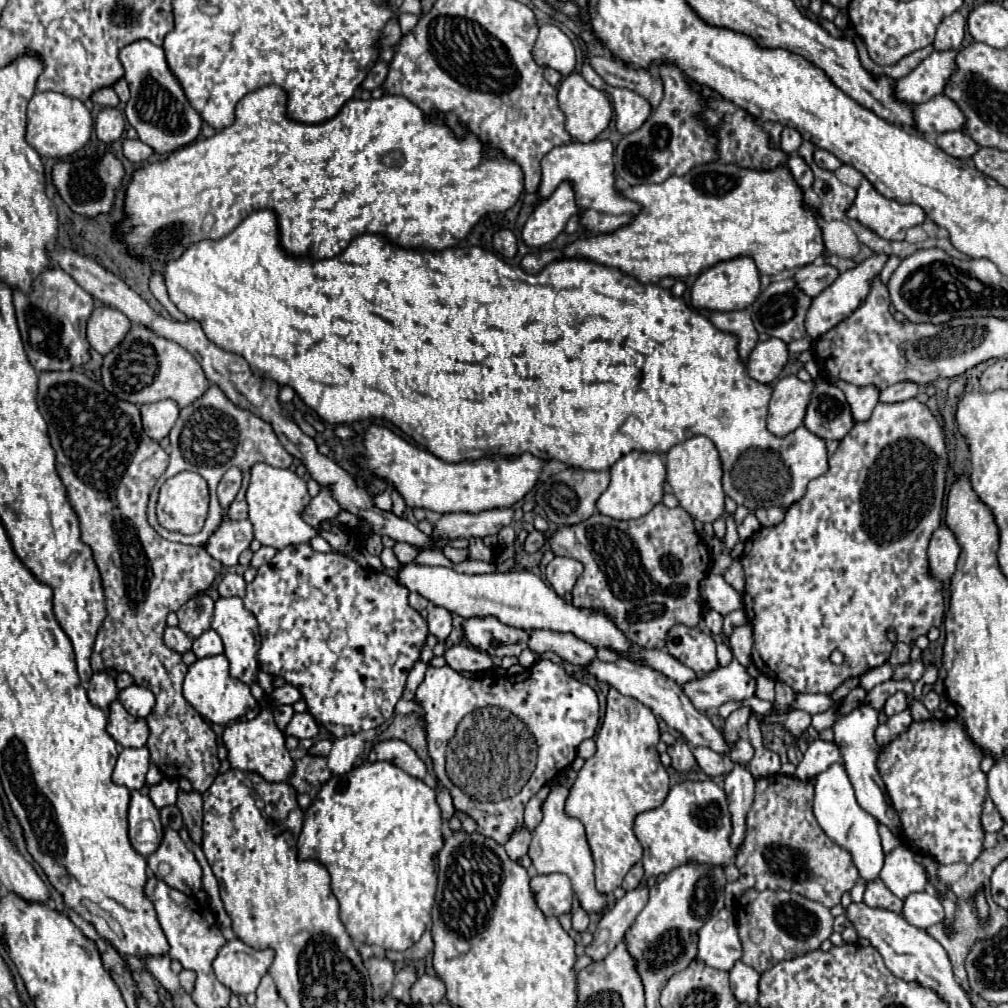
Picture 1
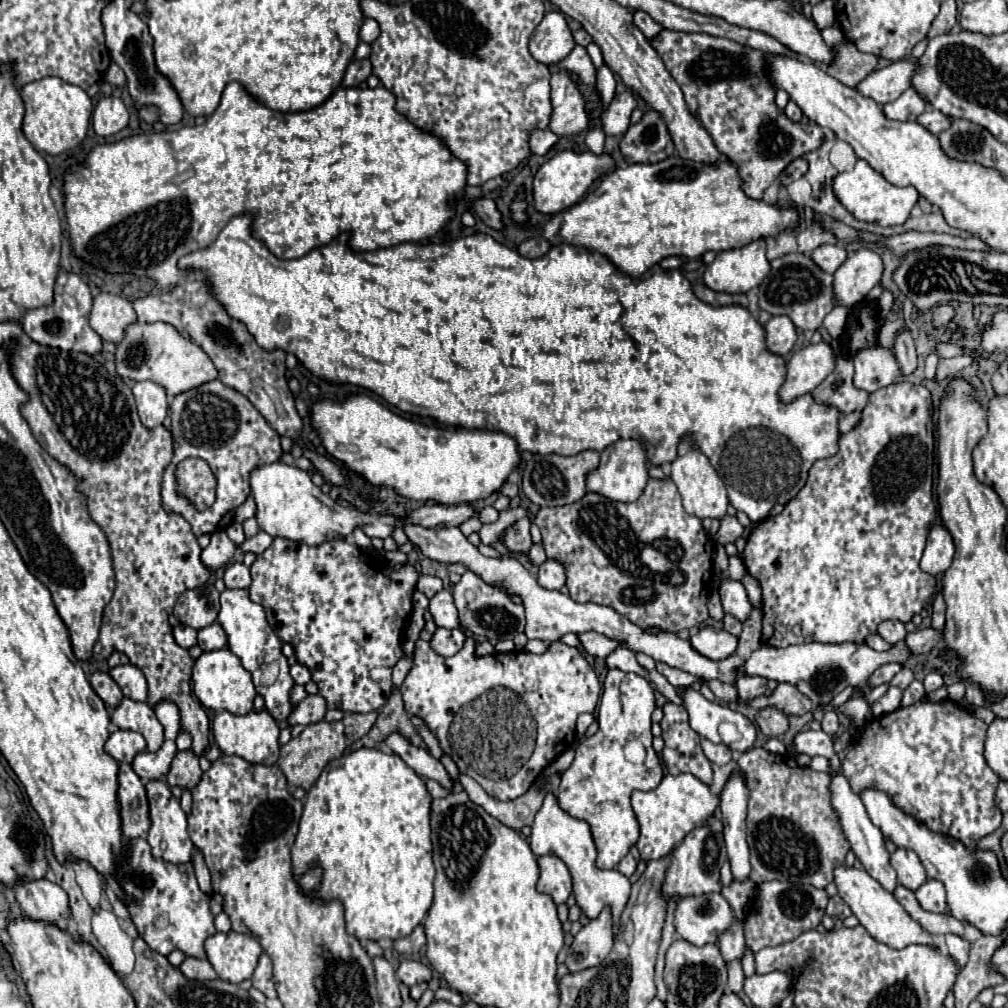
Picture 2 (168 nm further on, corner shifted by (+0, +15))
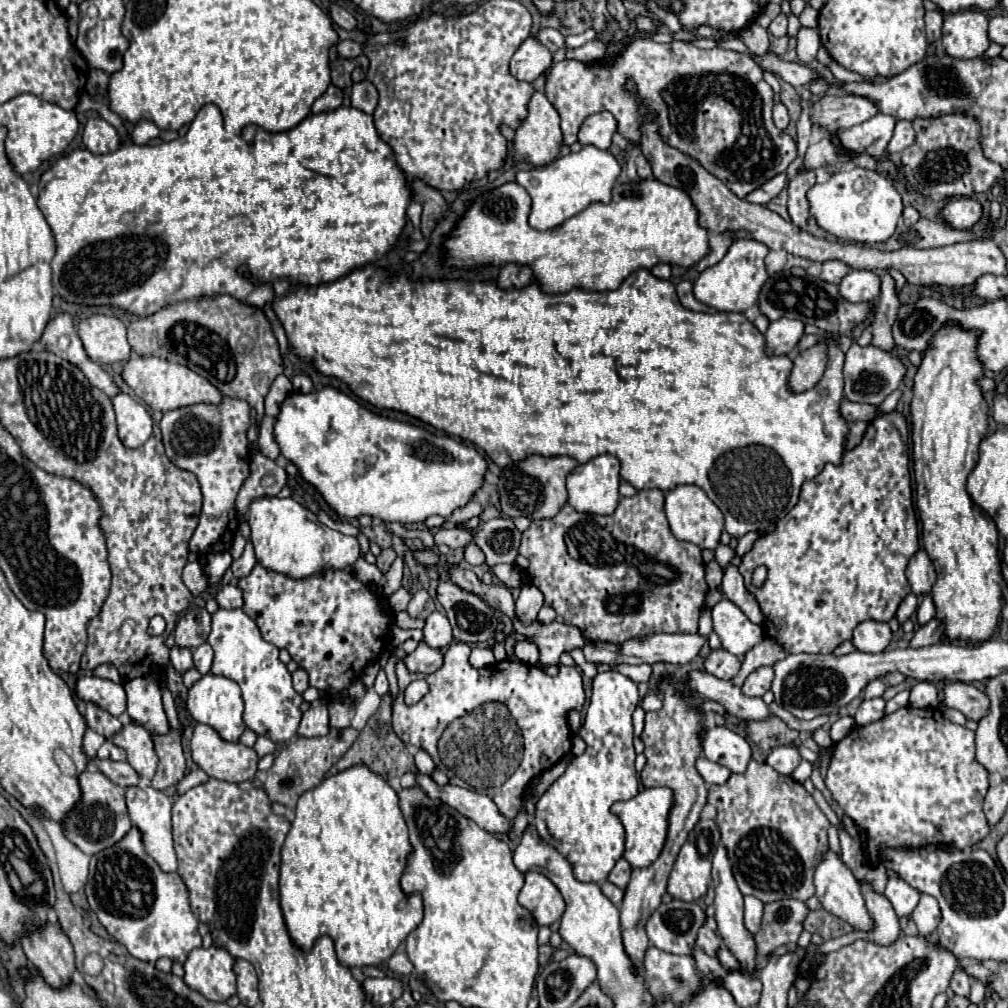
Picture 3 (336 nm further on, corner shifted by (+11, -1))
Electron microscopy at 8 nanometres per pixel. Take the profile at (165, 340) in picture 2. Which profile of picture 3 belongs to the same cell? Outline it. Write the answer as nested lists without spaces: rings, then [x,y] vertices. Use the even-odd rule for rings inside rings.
[[[132,356],[124,366],[122,378],[136,392],[138,398],[142,398],[152,410],[160,410],[160,412],[168,412],[192,404],[220,404],[224,398],[214,384],[210,384],[206,378],[192,372],[190,368],[154,356]]]

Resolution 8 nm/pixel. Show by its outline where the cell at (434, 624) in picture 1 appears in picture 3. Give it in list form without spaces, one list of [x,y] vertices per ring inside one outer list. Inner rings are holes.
[[[432,612],[426,618],[426,626],[424,626],[424,642],[430,648],[436,650],[446,650],[452,644],[452,626],[448,622],[448,618],[442,612]]]

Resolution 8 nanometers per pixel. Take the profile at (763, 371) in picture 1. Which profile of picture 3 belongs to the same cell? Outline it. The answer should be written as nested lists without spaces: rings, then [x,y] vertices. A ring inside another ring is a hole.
[[[778,318],[776,322],[770,322],[770,328],[766,332],[766,352],[770,356],[788,354],[798,344],[802,334],[804,334],[804,322]]]

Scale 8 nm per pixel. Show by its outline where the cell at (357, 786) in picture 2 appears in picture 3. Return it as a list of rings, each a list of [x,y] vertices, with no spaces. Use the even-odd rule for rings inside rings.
[[[356,766],[306,790],[298,798],[296,818],[284,840],[280,864],[280,908],[294,946],[310,950],[318,936],[330,936],[338,962],[346,968],[386,962],[398,944],[420,924],[424,910],[420,894],[406,896],[400,888],[408,852],[412,852],[412,846],[408,844],[408,828],[398,808],[398,796],[382,776]]]

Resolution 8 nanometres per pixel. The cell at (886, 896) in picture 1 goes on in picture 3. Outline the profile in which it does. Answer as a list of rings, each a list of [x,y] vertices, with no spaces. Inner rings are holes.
[[[958,966],[956,974],[952,976],[950,988],[952,988],[952,992],[954,992],[954,994],[968,998],[968,994],[970,994],[970,976],[966,976],[966,974],[964,974],[964,968],[962,968],[962,966]]]

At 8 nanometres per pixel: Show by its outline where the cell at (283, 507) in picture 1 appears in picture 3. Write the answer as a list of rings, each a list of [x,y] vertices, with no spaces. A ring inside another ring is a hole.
[[[272,496],[254,500],[250,504],[248,524],[252,530],[250,540],[254,544],[254,552],[258,554],[258,564],[262,564],[268,570],[286,574],[294,580],[310,578],[326,568],[344,570],[354,566],[354,562],[360,558],[360,546],[356,538],[304,518],[304,506],[292,498]]]

